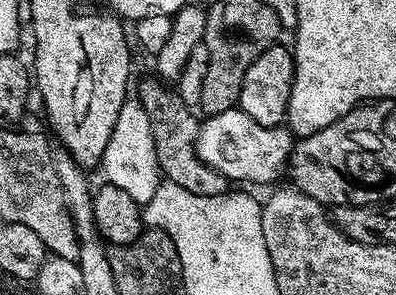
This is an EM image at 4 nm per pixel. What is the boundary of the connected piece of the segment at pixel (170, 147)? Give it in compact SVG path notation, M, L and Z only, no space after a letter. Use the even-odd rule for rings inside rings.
M154 80L140 83L137 100L149 115L149 123L153 129L153 147L157 147L160 174L166 180L177 183L177 187L185 187L185 191L193 191L193 195L212 197L228 192L227 178L221 176L215 169L210 169L195 150L200 118L197 119L191 114L194 112L179 98L174 88L168 87L162 80Z

